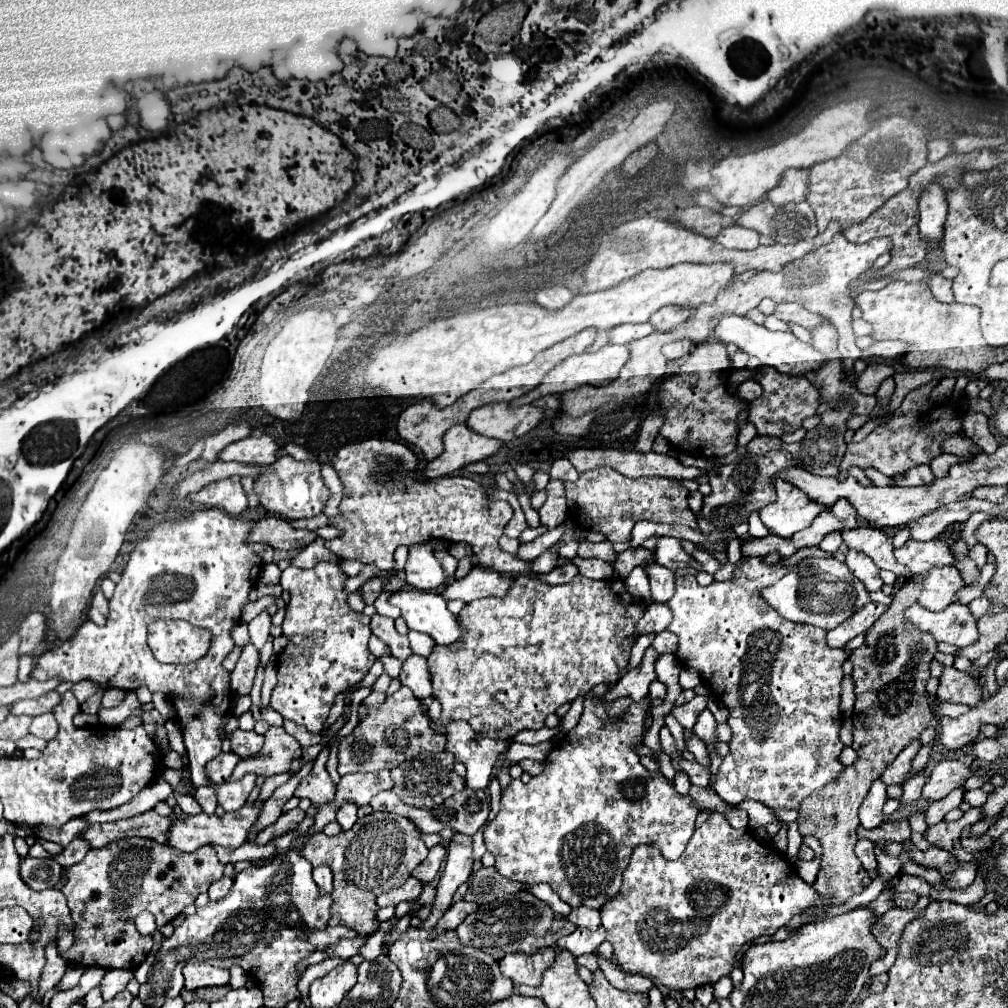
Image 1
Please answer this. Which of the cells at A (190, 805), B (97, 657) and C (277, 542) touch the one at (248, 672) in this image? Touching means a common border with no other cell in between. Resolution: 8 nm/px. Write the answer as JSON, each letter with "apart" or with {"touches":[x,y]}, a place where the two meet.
{"A":"apart","B":{"touches":[230,684]},"C":"apart"}

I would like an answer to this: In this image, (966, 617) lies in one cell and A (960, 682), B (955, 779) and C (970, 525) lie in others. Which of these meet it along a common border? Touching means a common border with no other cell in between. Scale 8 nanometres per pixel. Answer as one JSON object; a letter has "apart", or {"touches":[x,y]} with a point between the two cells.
{"A":"apart","B":"apart","C":"apart"}

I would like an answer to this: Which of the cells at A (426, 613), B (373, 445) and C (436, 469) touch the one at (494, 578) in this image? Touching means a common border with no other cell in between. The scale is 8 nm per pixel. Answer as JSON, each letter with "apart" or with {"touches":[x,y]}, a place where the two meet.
{"A":{"touches":[443,595]},"B":{"touches":[489,567]},"C":"apart"}

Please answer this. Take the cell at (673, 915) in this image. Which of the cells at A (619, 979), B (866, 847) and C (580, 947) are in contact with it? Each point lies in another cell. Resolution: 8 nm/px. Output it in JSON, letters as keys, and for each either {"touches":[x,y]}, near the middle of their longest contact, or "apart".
{"A":{"touches":[632,972]},"B":"apart","C":{"touches":[605,931]}}

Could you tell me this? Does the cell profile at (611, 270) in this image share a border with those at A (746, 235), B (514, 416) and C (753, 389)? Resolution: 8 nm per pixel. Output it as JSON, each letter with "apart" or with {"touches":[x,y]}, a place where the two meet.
{"A":{"touches":[746,249]},"B":"apart","C":"apart"}

